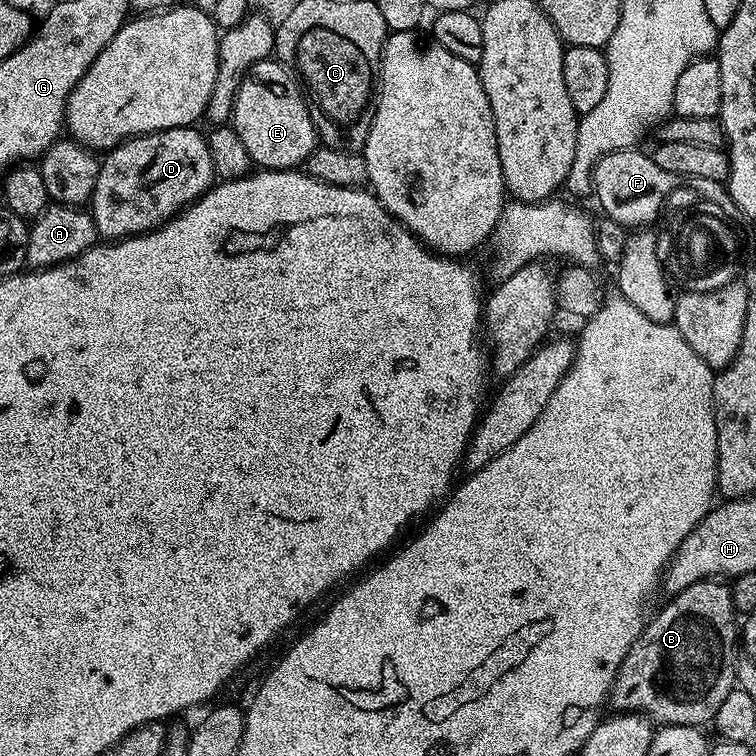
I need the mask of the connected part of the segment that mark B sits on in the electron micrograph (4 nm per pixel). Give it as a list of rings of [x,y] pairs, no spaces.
[[[713,578],[711,580],[703,580],[702,582],[694,582],[694,586],[686,586],[686,590],[675,593],[669,600],[672,601],[670,601],[653,620],[651,617],[651,619],[645,623],[643,630],[640,632],[640,636],[630,646],[630,650],[618,670],[616,680],[612,684],[610,704],[616,707],[613,709],[615,709],[617,713],[634,712],[643,714],[647,716],[649,720],[660,726],[665,724],[704,726],[704,723],[707,725],[714,720],[719,706],[725,701],[726,696],[730,694],[736,682],[736,666],[738,663],[738,613],[732,601],[732,589],[723,579]]]

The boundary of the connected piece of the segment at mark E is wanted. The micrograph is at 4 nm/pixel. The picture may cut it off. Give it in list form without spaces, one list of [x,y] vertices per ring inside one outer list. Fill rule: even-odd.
[[[279,59],[259,62],[242,78],[234,98],[230,126],[242,138],[246,154],[260,170],[287,172],[296,170],[318,147],[318,133],[310,105],[297,77]]]

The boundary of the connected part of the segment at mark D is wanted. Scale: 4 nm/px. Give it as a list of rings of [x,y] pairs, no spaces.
[[[193,126],[190,128],[167,128],[161,132],[151,132],[145,136],[133,136],[130,140],[125,140],[123,144],[117,144],[101,159],[100,173],[98,174],[98,182],[94,186],[94,194],[90,201],[90,211],[94,222],[96,223],[97,233],[105,241],[123,240],[126,236],[135,236],[143,234],[159,228],[161,224],[165,224],[173,216],[177,216],[182,209],[187,208],[189,204],[193,204],[204,192],[208,191],[214,183],[214,173],[212,170],[212,159],[210,158],[210,150],[208,149],[208,141],[205,133],[199,132],[199,127]]]

